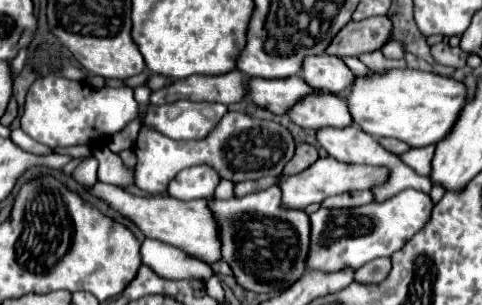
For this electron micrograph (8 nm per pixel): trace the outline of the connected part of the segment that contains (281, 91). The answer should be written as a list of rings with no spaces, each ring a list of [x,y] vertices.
[[[290,76],[284,80],[248,80],[246,98],[256,106],[270,110],[272,114],[286,114],[286,110],[302,96],[318,92],[308,88],[300,76]]]

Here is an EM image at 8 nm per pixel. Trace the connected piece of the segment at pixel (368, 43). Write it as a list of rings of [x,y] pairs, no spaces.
[[[386,16],[366,18],[360,22],[350,20],[336,35],[336,40],[332,40],[326,52],[340,58],[358,57],[366,52],[380,50],[388,42],[390,32],[392,32],[392,22]]]

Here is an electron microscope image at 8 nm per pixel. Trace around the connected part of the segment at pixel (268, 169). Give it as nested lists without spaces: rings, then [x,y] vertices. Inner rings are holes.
[[[228,112],[216,130],[204,140],[172,140],[150,128],[142,128],[136,142],[136,186],[148,194],[166,194],[168,182],[180,170],[196,164],[210,164],[222,178],[232,180],[234,184],[242,180],[258,180],[262,176],[280,176],[292,156],[294,140],[284,126],[242,112]]]

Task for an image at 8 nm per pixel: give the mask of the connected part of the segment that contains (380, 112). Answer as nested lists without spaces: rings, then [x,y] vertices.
[[[394,68],[356,76],[352,88],[344,94],[352,122],[366,134],[380,138],[390,136],[406,142],[412,148],[440,142],[456,122],[460,108],[466,104],[466,88],[454,78],[444,78],[434,72]]]

